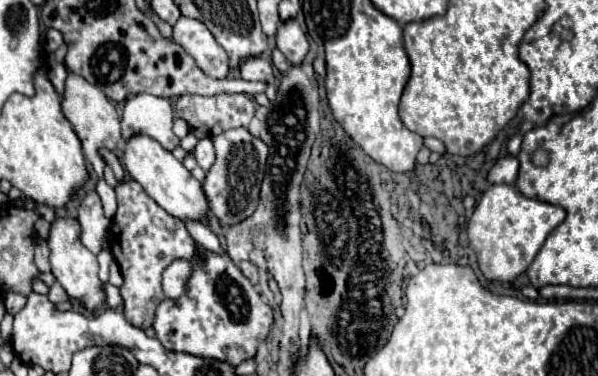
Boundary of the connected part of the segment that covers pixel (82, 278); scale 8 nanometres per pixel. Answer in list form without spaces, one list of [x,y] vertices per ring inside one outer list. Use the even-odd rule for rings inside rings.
[[[69,215],[57,217],[51,223],[49,237],[47,237],[47,247],[49,247],[51,273],[63,285],[63,289],[69,293],[69,297],[77,299],[77,301],[83,301],[87,309],[97,311],[105,301],[105,291],[103,291],[101,281],[97,277],[97,271],[99,271],[97,257],[79,241],[79,219],[69,217]]]

